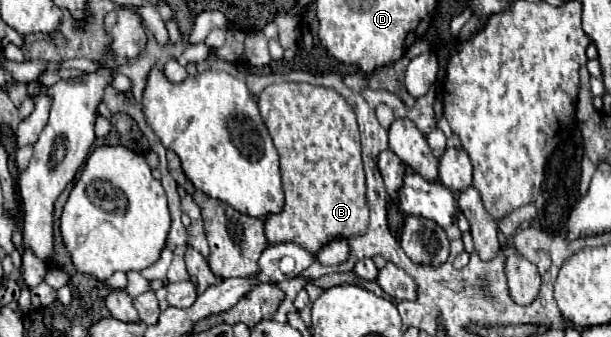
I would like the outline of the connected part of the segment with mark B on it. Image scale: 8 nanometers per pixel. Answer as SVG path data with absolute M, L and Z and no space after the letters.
M276 83L268 85L260 93L258 107L280 155L282 187L286 195L284 211L280 215L270 215L264 221L268 243L272 245L292 241L308 249L310 253L316 253L330 239L348 239L352 235L362 235L368 223L368 201L360 157L360 131L350 103L328 87L316 87L308 83Z

